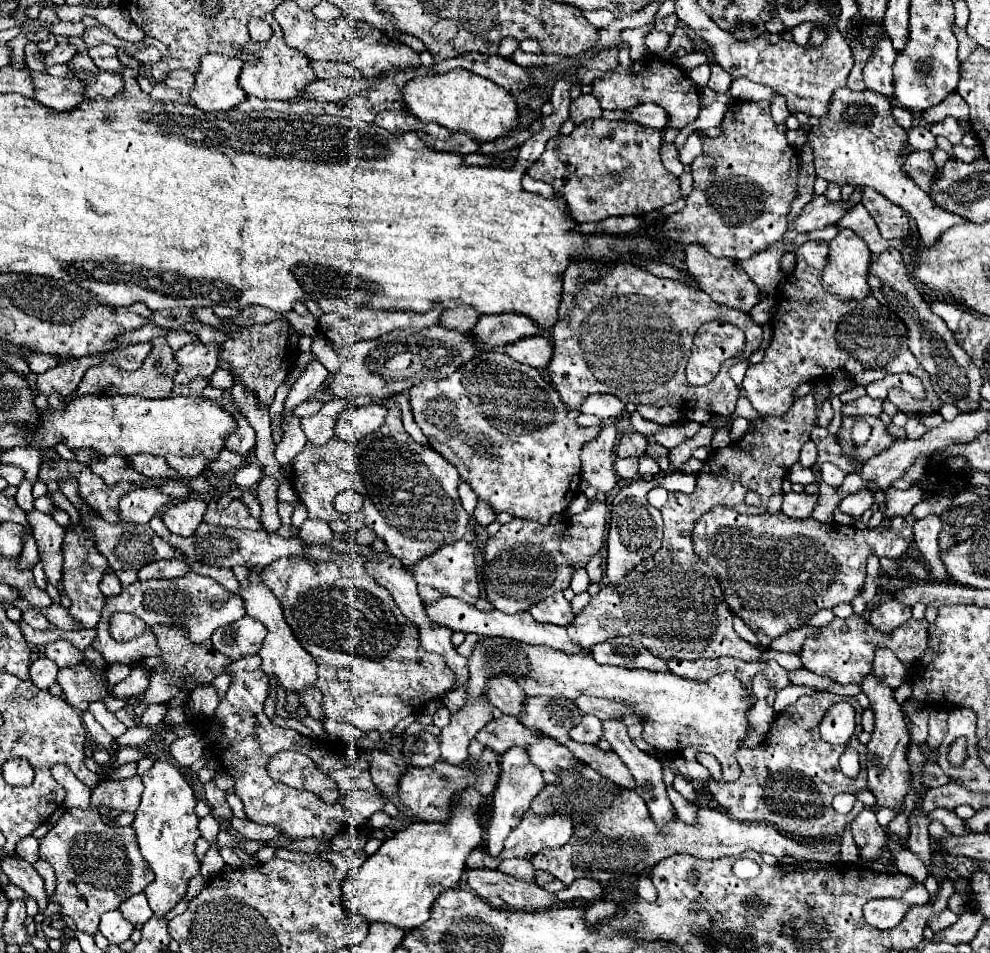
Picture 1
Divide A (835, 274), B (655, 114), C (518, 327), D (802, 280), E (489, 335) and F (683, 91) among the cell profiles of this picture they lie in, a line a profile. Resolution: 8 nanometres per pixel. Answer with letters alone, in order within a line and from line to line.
A
B
C E
D
F

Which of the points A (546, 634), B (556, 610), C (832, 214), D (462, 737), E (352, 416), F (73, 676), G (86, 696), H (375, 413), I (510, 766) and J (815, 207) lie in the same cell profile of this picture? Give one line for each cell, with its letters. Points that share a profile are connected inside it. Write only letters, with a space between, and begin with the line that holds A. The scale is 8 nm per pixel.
A
B
C J
D
E H
F G
I

